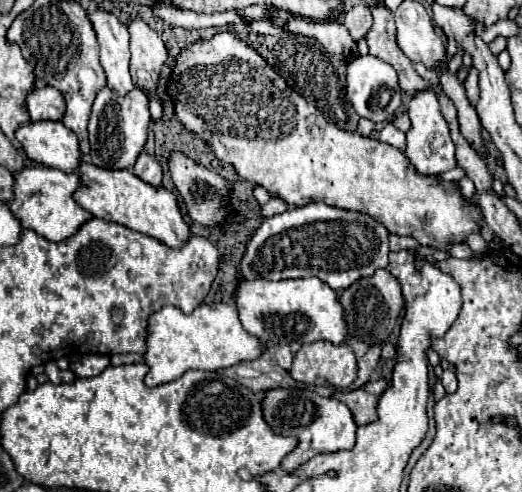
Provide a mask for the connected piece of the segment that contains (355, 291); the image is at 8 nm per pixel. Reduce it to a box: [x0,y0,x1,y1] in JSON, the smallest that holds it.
[338,269,404,345]

